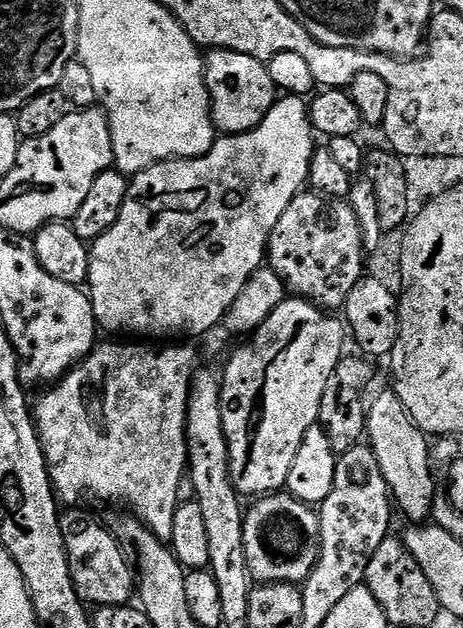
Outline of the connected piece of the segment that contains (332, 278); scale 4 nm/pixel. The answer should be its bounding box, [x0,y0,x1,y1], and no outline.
[266,192,366,312]

